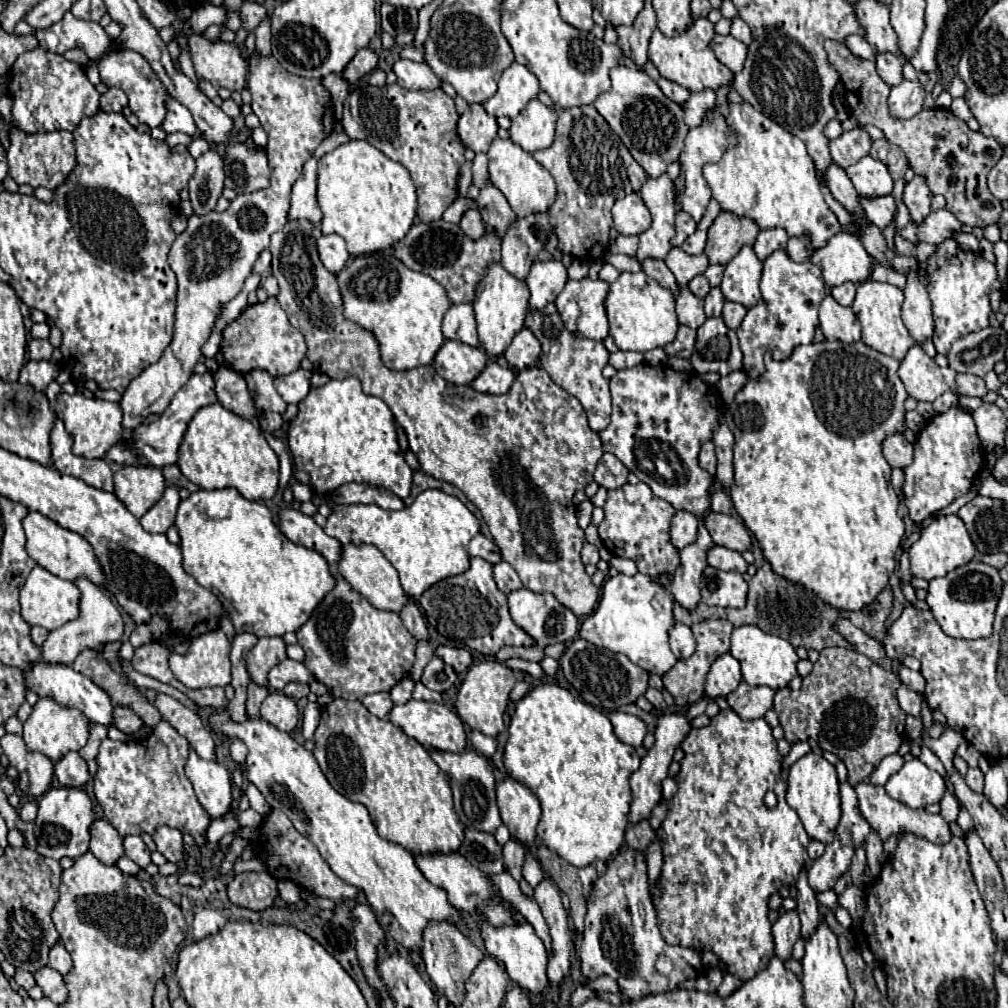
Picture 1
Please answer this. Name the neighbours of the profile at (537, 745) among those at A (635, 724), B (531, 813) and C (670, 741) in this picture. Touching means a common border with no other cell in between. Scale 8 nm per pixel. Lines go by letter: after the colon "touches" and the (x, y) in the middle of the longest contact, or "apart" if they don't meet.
A: touches (616, 735)
B: touches (535, 797)
C: touches (631, 792)

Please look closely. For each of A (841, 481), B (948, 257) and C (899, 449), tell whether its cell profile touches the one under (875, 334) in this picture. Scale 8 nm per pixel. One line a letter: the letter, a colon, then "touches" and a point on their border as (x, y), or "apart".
A: touches (880, 351)
B: apart
C: apart

